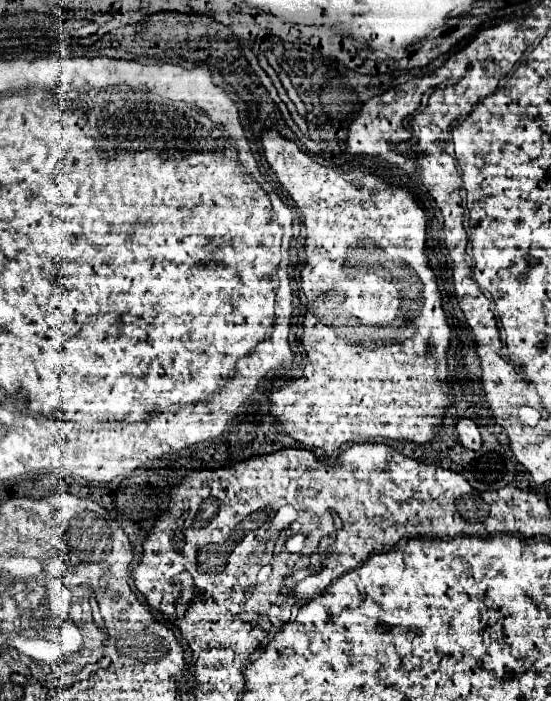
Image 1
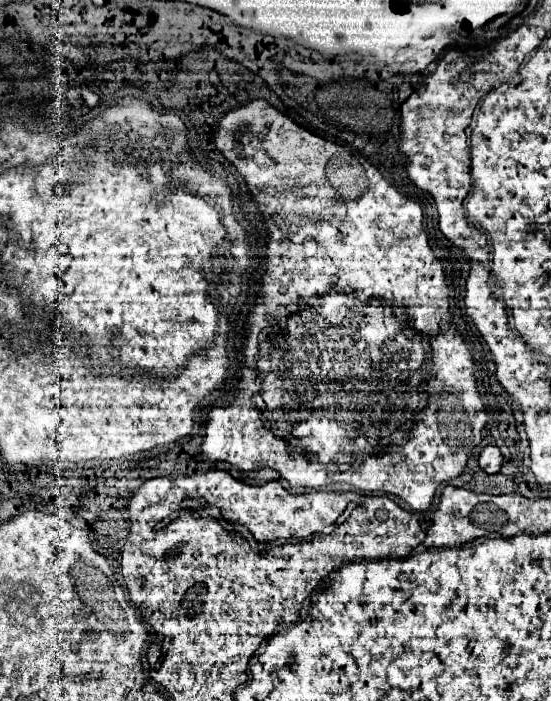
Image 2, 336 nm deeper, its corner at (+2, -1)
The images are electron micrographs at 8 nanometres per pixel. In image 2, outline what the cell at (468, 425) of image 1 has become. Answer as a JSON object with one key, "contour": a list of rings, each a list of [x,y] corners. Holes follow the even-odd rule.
{"contour":[[[485,446],[481,456],[479,456],[479,466],[487,472],[487,474],[497,474],[501,470],[501,464],[503,464],[503,456],[499,452],[497,446]]]}

